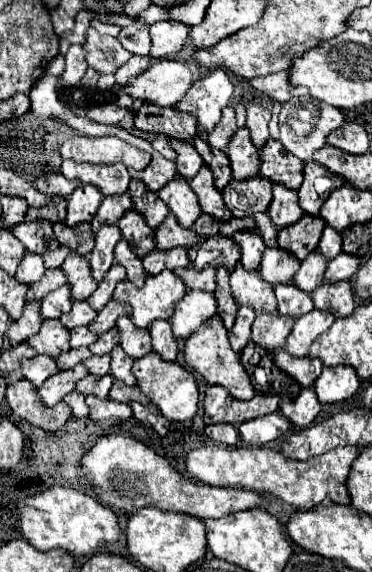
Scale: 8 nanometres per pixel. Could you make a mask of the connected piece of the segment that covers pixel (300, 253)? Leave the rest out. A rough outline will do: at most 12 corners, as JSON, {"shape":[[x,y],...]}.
{"shape":[[305,214],[279,230],[279,248],[303,260],[317,248],[325,222]]}

